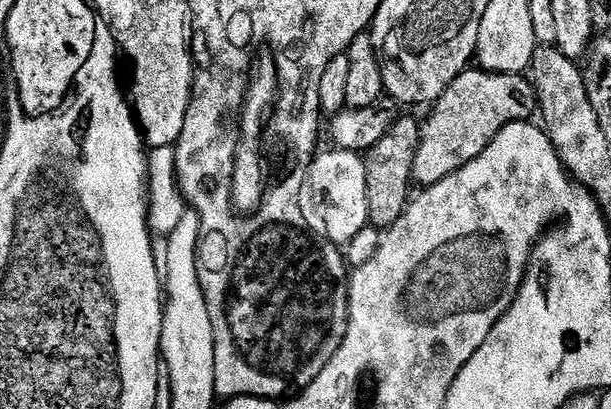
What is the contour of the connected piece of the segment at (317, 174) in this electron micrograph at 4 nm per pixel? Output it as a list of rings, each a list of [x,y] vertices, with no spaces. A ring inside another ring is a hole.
[[[332,148],[318,152],[307,169],[306,181],[297,191],[299,211],[305,226],[316,238],[346,246],[357,232],[368,226],[368,191],[365,187],[365,165],[356,150]]]

